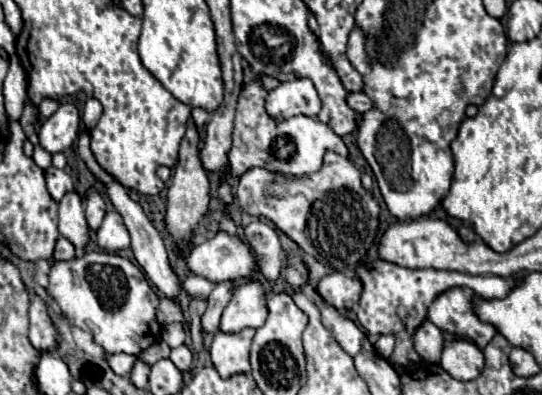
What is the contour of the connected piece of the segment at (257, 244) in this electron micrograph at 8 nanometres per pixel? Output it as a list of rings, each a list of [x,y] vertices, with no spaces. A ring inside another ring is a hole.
[[[254,219],[246,229],[244,229],[244,239],[246,243],[256,251],[260,257],[260,269],[262,275],[272,283],[280,277],[282,265],[286,254],[282,251],[280,239],[276,229],[260,219]]]

